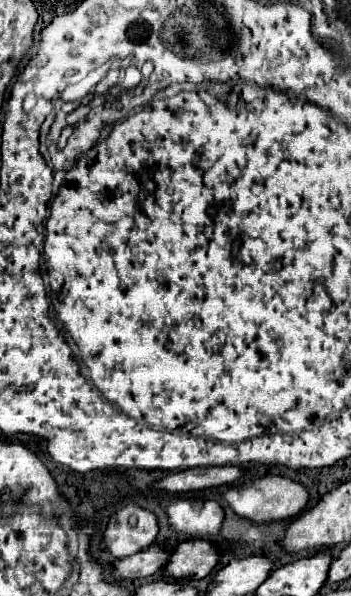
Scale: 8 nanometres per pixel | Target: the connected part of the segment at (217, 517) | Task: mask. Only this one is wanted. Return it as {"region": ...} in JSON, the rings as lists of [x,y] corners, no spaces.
{"region":[[[182,499],[168,507],[168,519],[182,537],[214,537],[222,527],[224,509],[218,501]]]}

